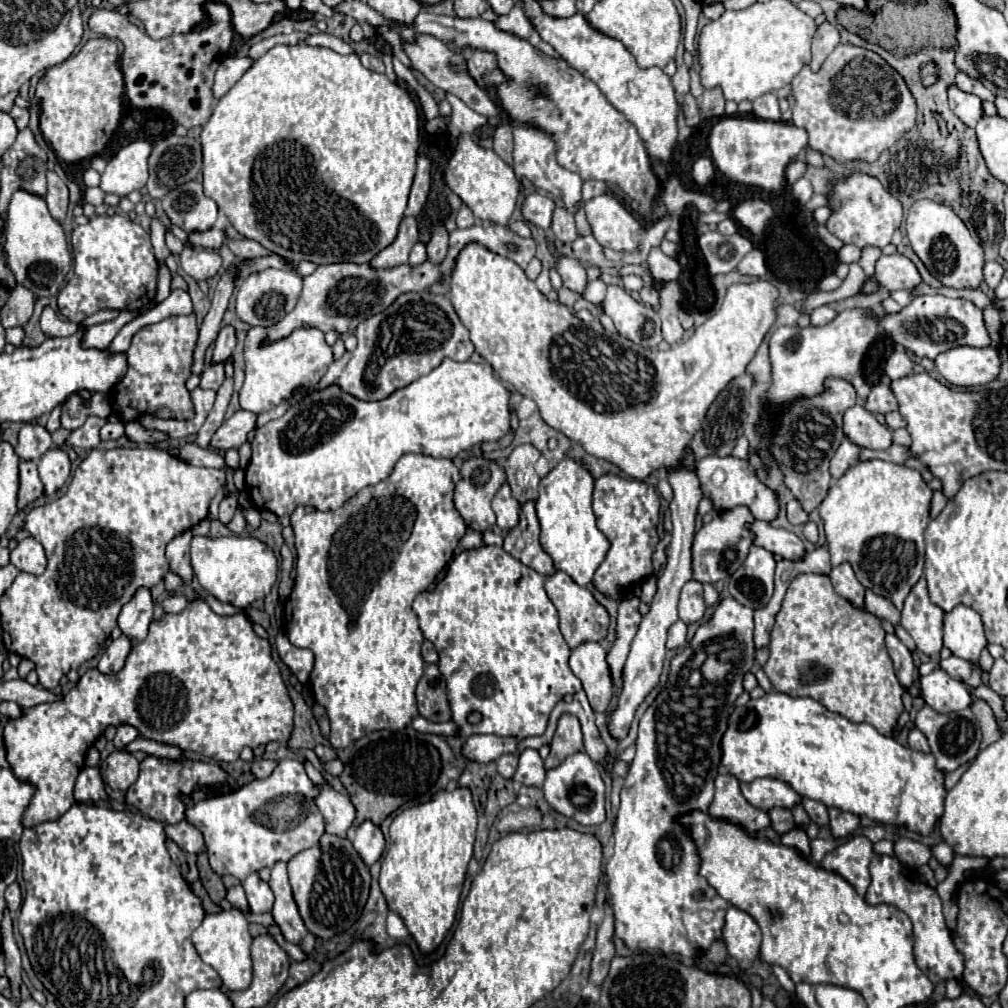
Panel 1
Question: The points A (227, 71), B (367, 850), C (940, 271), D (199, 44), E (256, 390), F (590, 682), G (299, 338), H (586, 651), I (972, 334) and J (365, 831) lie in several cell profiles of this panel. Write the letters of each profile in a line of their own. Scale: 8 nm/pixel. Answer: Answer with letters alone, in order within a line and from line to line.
A
B J
C
D
E G
F H
I

